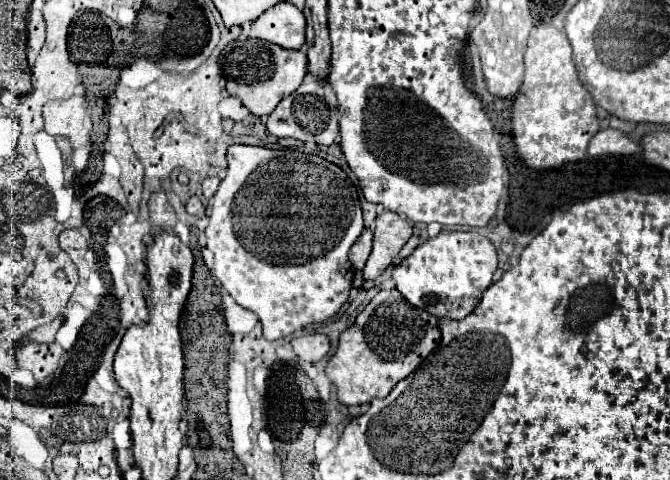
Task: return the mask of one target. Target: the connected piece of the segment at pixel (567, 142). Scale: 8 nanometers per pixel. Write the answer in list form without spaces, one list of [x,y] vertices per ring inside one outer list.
[[[538,24],[528,38],[529,35],[528,50],[524,50],[524,64],[528,68],[514,102],[512,130],[516,150],[526,166],[544,170],[560,166],[564,156],[568,162],[584,158],[590,138],[598,132],[598,118],[594,100],[590,102],[590,94],[578,80],[566,34],[552,24]]]

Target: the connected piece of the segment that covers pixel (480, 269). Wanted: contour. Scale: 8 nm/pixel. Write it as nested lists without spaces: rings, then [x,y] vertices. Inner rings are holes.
[[[442,230],[440,236],[424,240],[392,272],[398,292],[414,306],[436,318],[464,318],[474,312],[482,292],[492,284],[498,256],[490,240],[478,232]]]

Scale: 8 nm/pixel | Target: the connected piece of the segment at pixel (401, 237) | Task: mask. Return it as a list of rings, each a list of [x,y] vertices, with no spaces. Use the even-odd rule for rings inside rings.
[[[384,210],[374,222],[374,248],[364,266],[364,280],[378,278],[400,254],[402,246],[410,240],[410,236],[410,222],[396,212]]]

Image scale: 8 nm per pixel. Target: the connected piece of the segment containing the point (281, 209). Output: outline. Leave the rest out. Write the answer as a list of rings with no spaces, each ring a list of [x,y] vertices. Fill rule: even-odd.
[[[236,144],[228,148],[226,158],[228,172],[212,198],[212,214],[206,228],[206,248],[214,252],[216,278],[222,282],[234,302],[246,310],[252,310],[260,318],[264,338],[286,338],[308,324],[330,320],[350,296],[354,274],[348,252],[352,242],[356,242],[364,232],[356,186],[340,166],[318,156],[308,156],[294,148],[268,150],[260,146]],[[328,206],[332,206],[332,210],[328,210]],[[232,216],[236,216],[238,230],[234,228]],[[238,232],[242,232],[242,244],[250,244],[252,252],[248,246],[240,244]]]

